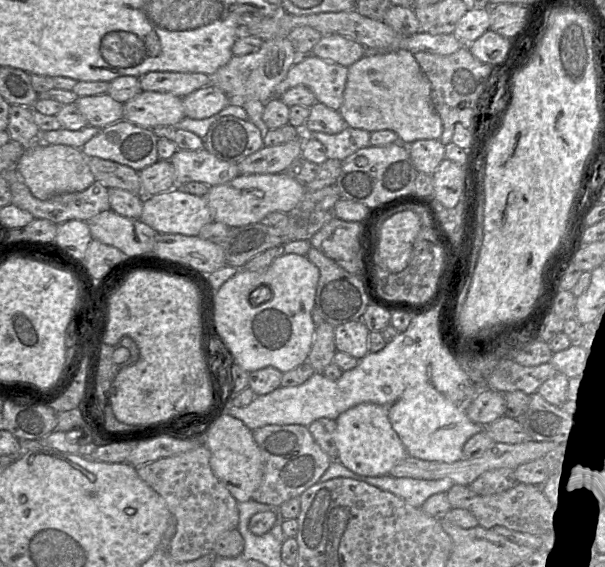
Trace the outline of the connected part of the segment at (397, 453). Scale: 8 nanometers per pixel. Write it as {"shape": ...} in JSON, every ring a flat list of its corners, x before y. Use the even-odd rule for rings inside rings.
{"shape":[[361,403,341,413,336,419,337,461,363,476,388,475,393,466,406,458,407,450,393,429,385,407]]}

